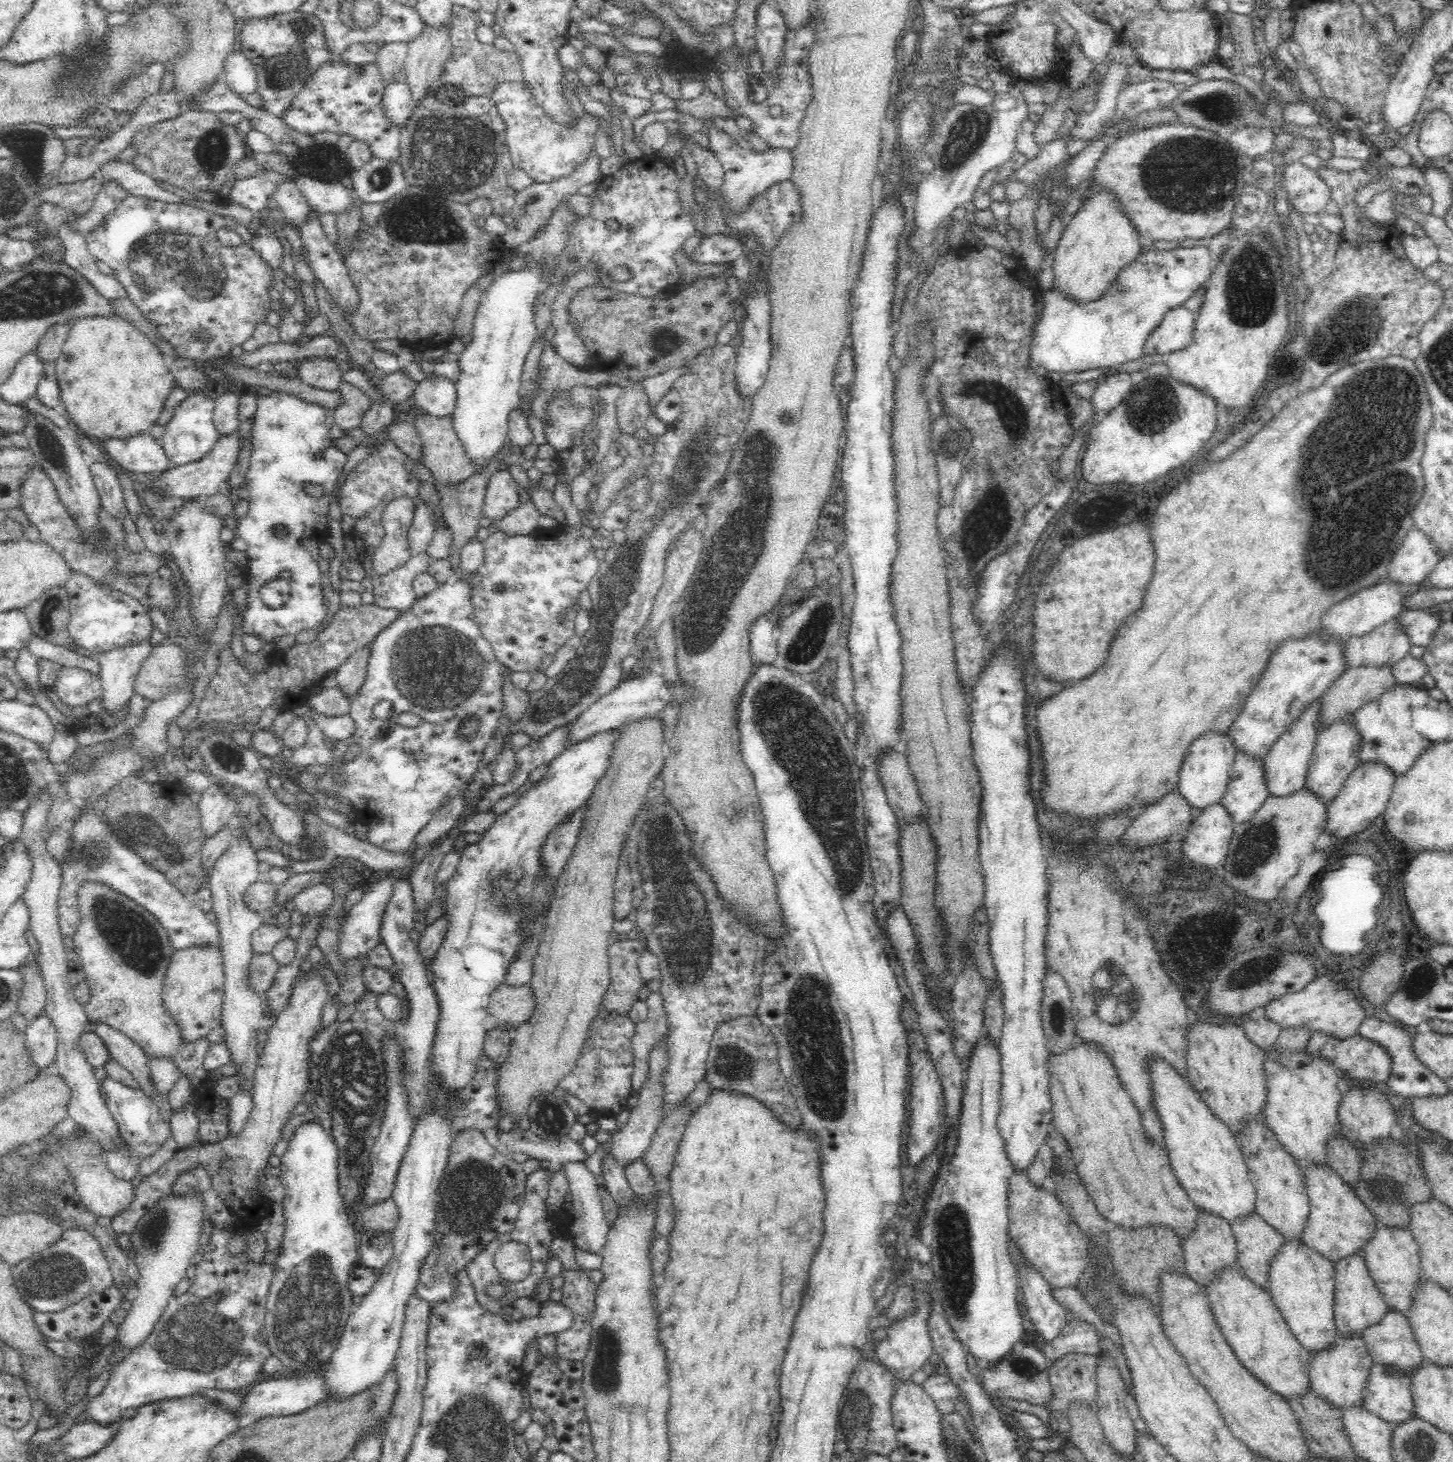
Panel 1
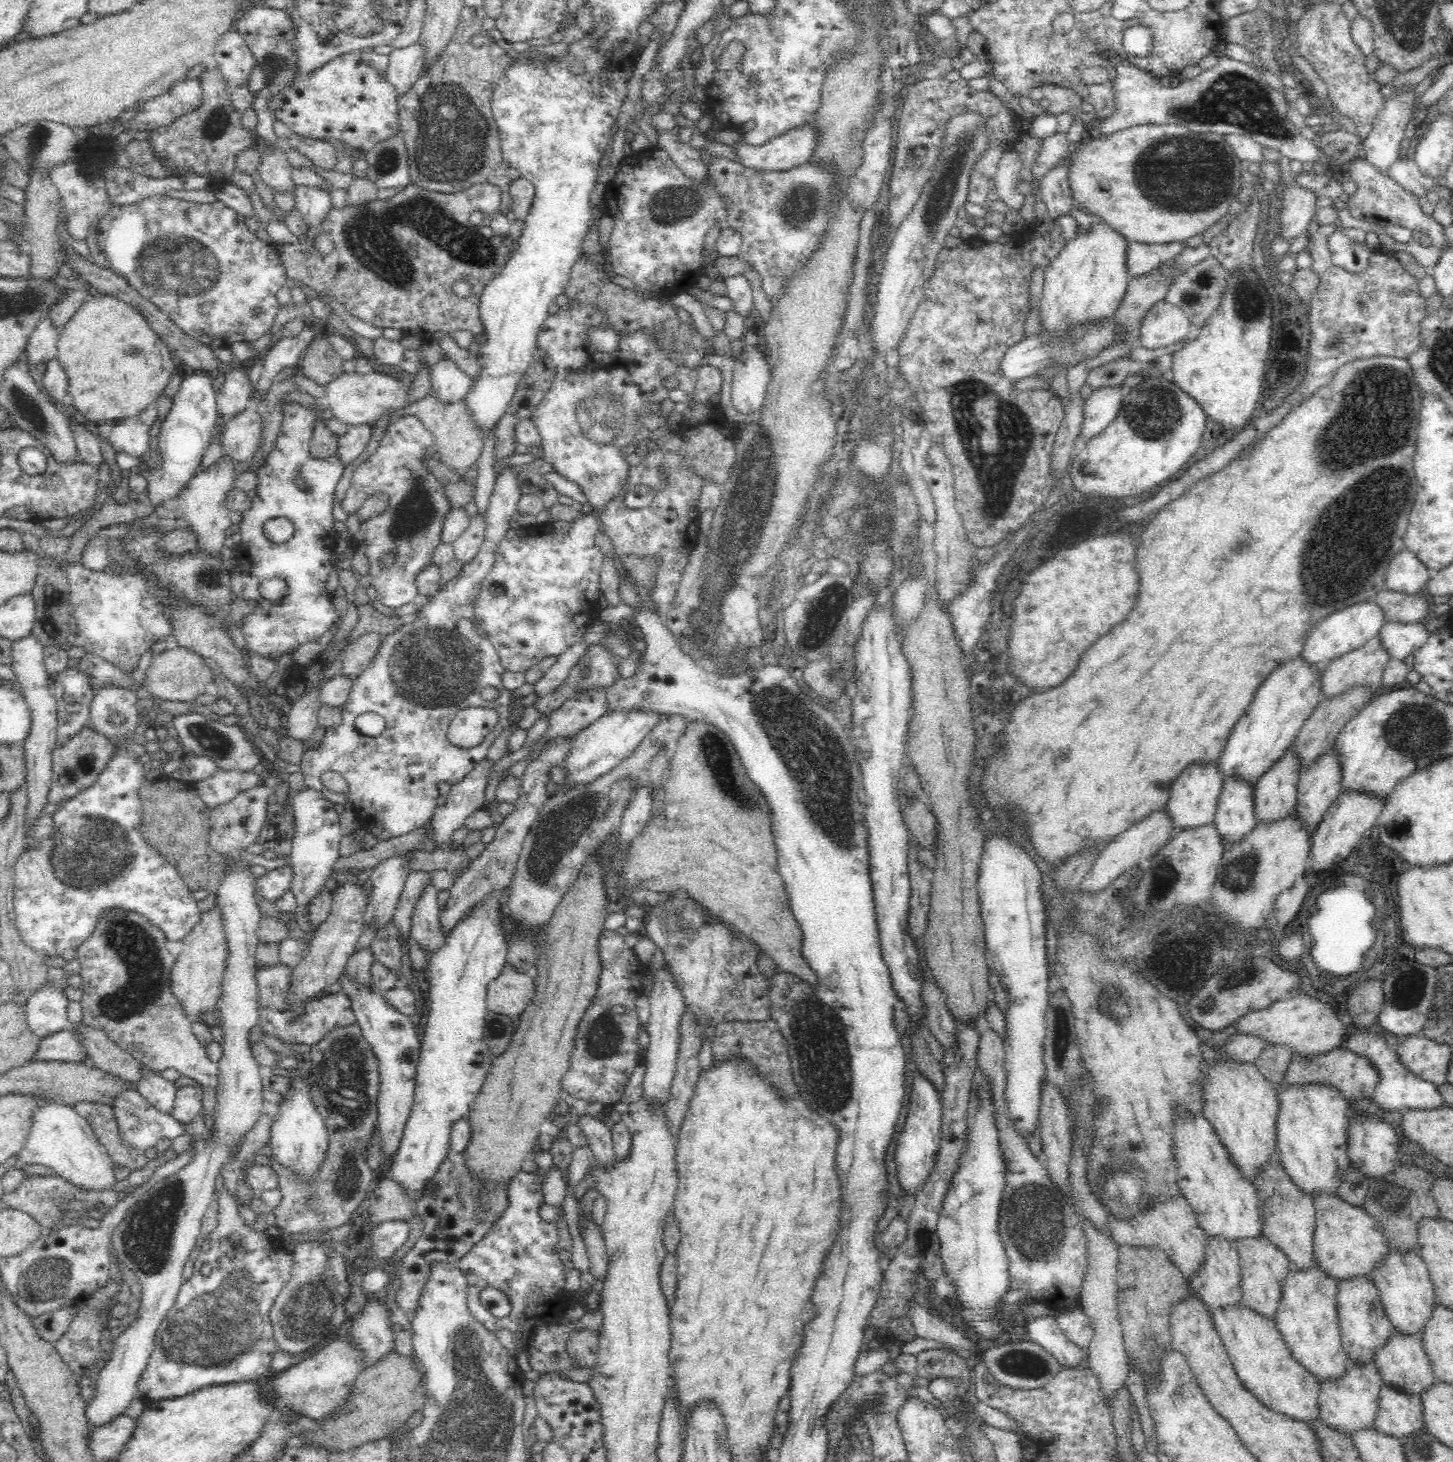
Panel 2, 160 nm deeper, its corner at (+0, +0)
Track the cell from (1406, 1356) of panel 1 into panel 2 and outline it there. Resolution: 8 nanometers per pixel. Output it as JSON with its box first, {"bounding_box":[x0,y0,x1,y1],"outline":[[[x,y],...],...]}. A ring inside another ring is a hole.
{"bounding_box":[1373,1330,1435,1394],"outline":[[[1392,1330],[1388,1340],[1375,1348],[1373,1361],[1381,1374],[1383,1383],[1396,1385],[1397,1388],[1405,1390],[1405,1392],[1422,1394],[1422,1392],[1426,1392],[1428,1385],[1431,1385],[1435,1380],[1431,1362],[1423,1349],[1421,1335],[1414,1335],[1414,1333],[1402,1334],[1402,1332]]]}

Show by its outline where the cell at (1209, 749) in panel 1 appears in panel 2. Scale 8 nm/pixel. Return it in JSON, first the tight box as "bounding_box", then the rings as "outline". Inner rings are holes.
{"bounding_box":[1164,760,1224,830],"outline":[[[1217,760],[1194,761],[1178,775],[1172,783],[1172,794],[1164,807],[1168,815],[1174,819],[1174,825],[1178,830],[1214,821],[1224,780],[1224,771],[1218,767]]]}

